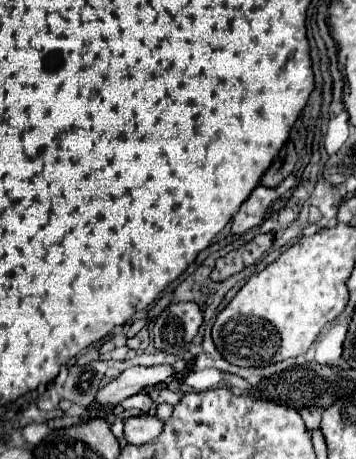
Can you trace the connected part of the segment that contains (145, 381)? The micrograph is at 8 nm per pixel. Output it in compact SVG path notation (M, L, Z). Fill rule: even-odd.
M158 365L158 367L130 367L124 373L120 373L114 381L110 381L106 387L98 391L96 401L106 405L118 405L122 399L136 395L144 391L146 387L154 387L158 383L170 381L174 375L170 365Z

